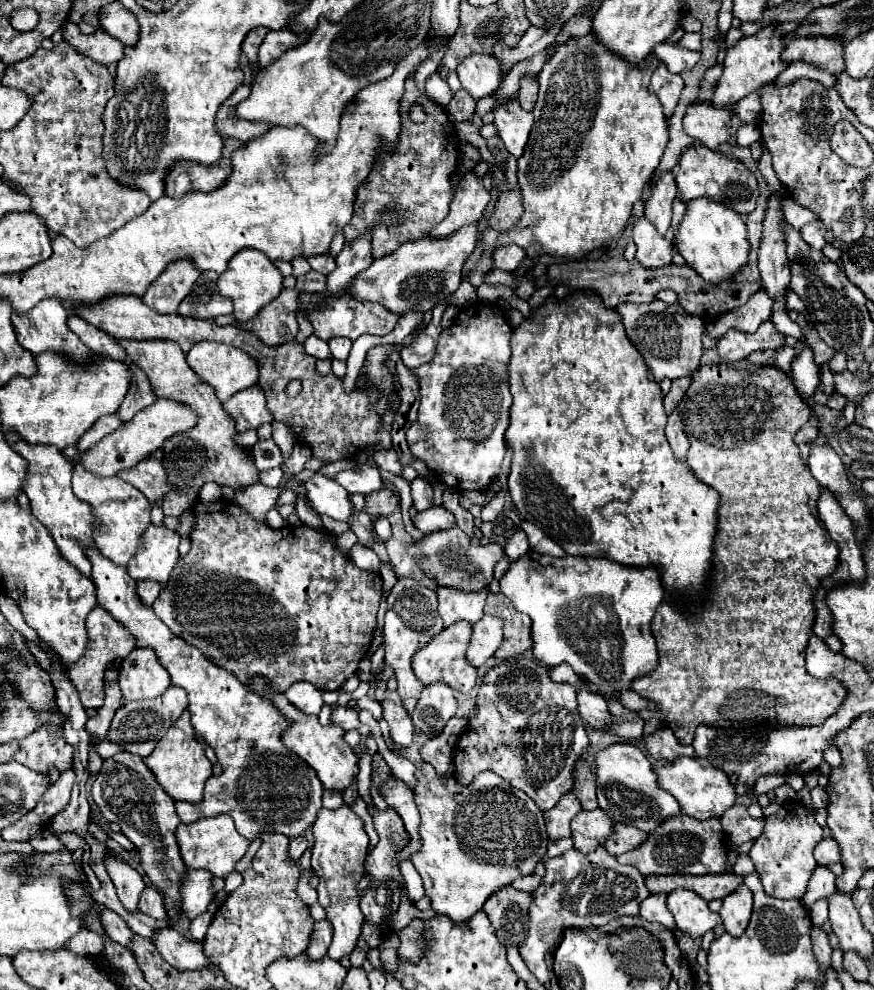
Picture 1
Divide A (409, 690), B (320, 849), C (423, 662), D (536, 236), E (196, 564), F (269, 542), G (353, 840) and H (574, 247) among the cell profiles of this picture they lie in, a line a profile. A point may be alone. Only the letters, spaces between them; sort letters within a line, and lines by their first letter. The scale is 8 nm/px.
A
B G
C
D H
E F

